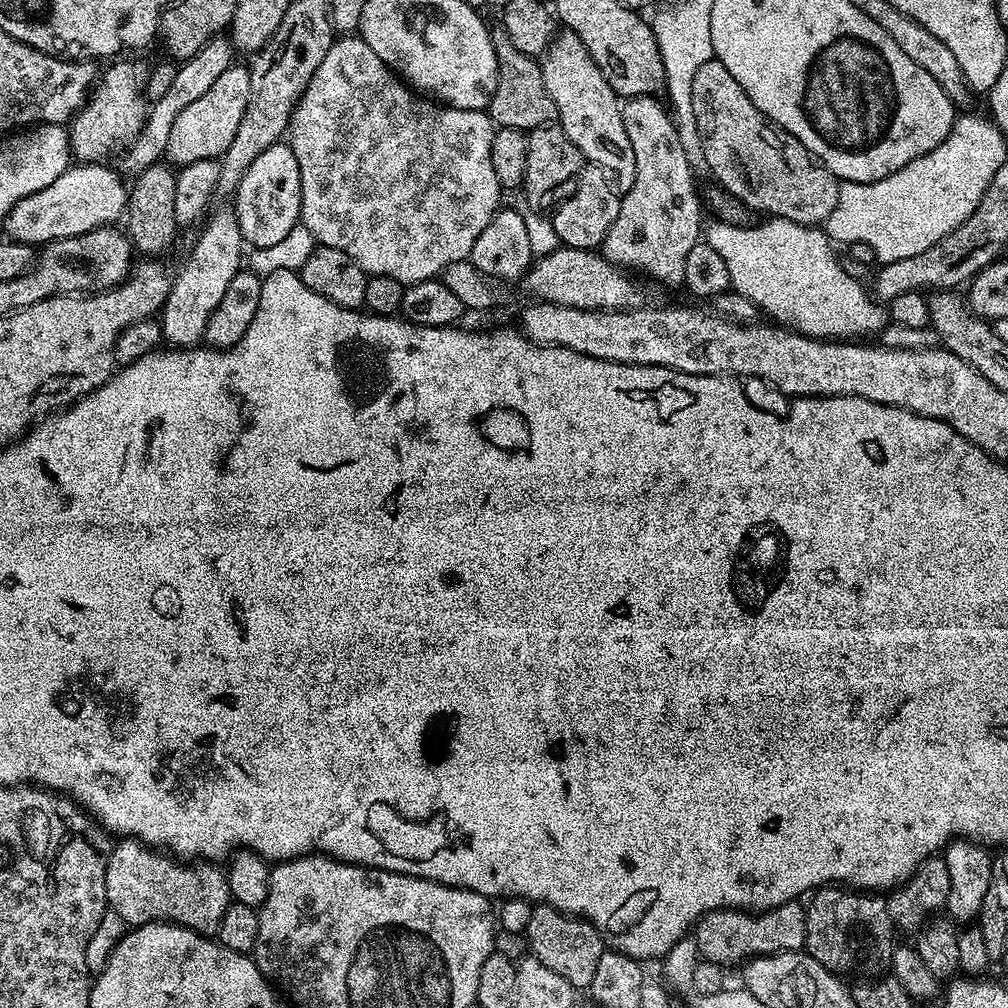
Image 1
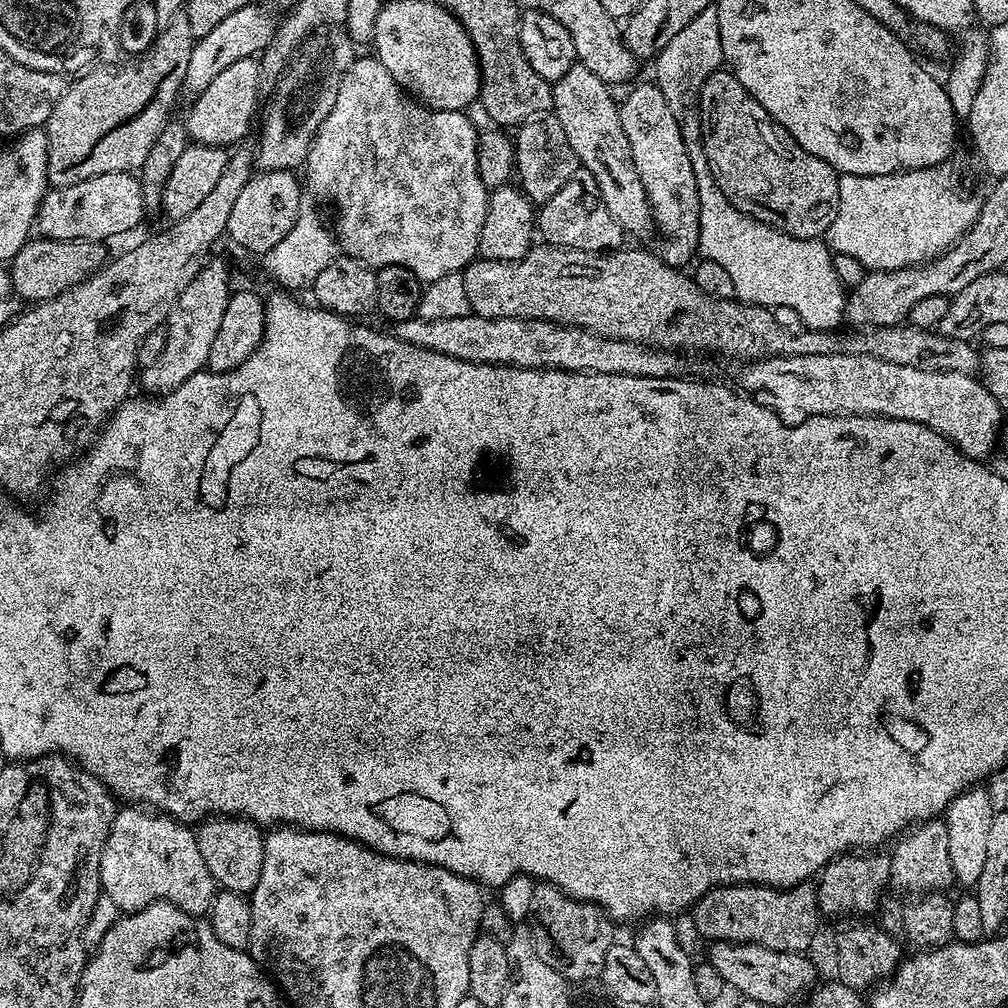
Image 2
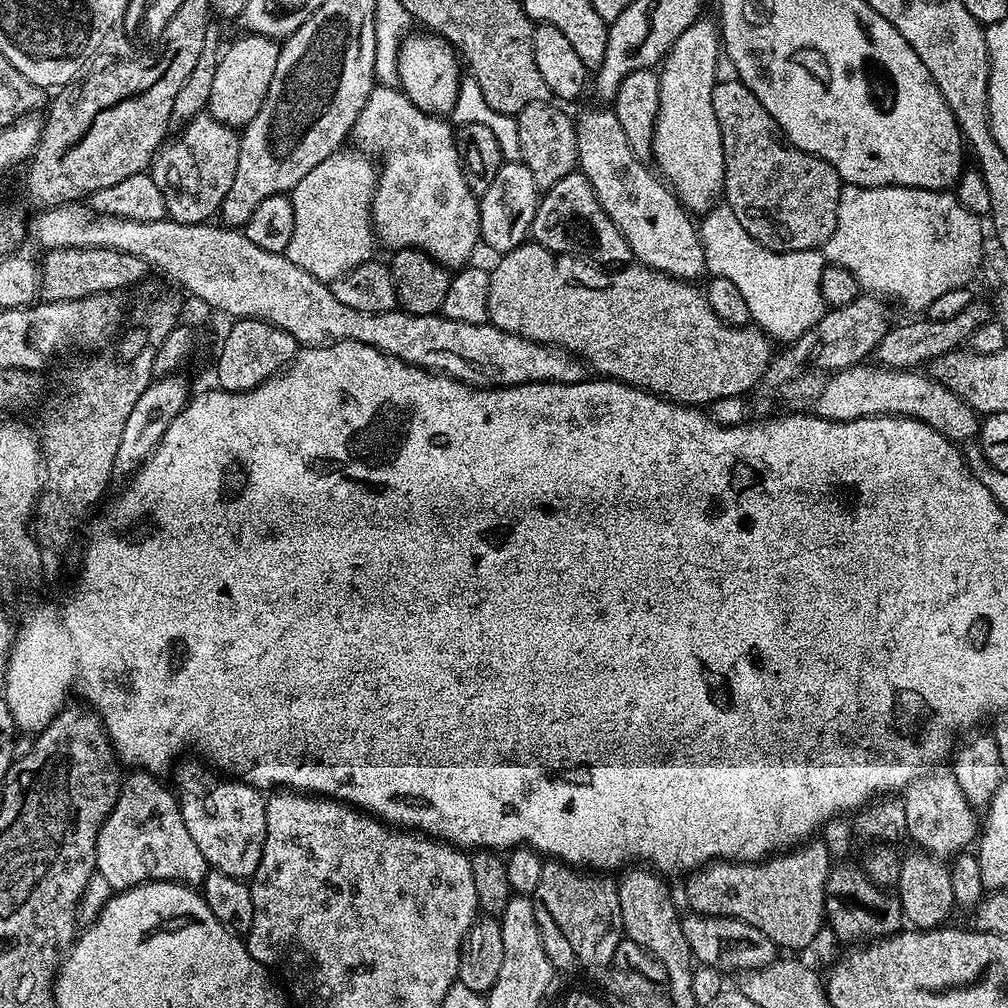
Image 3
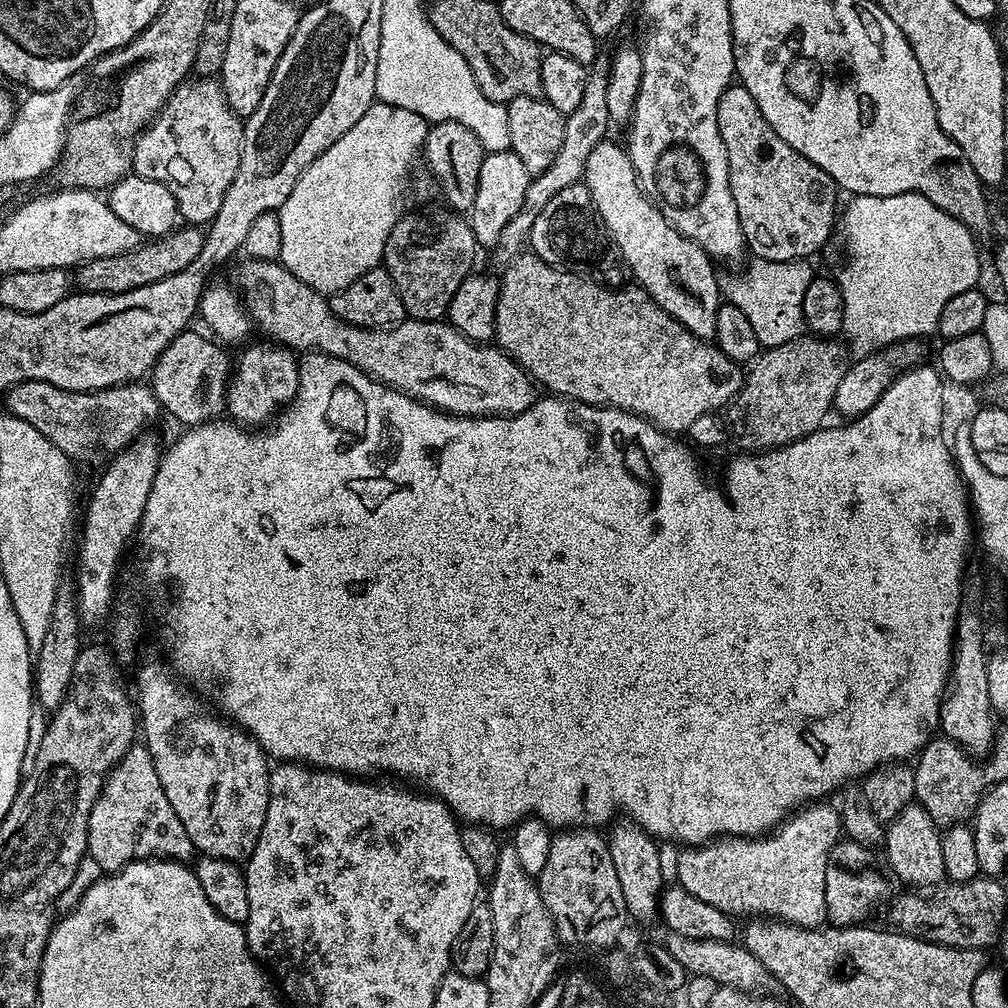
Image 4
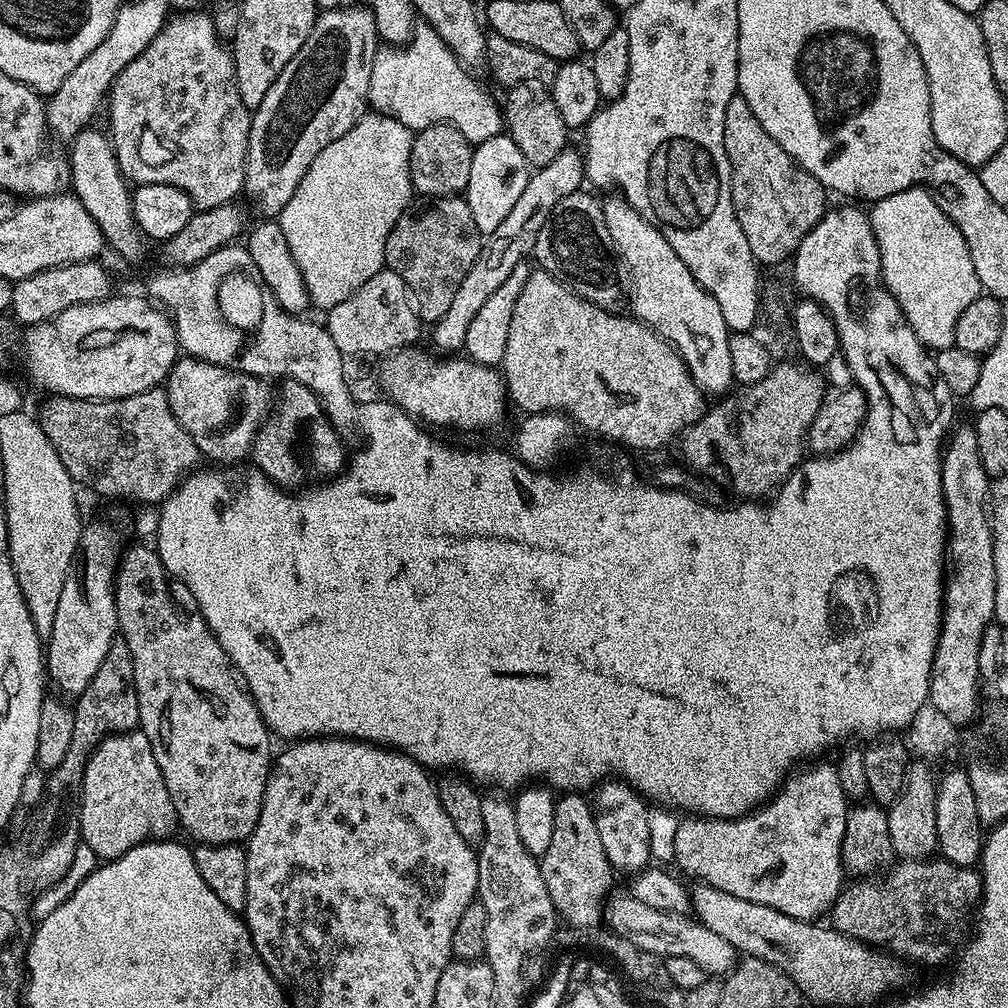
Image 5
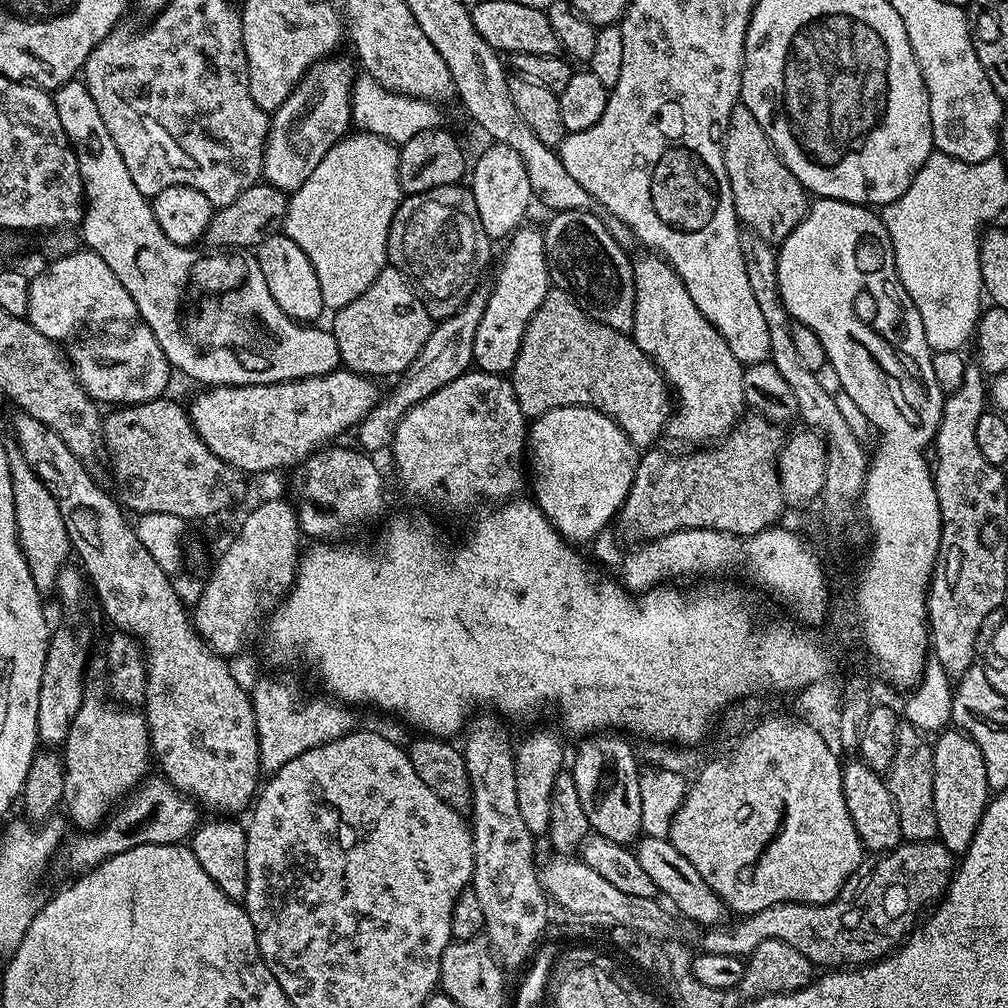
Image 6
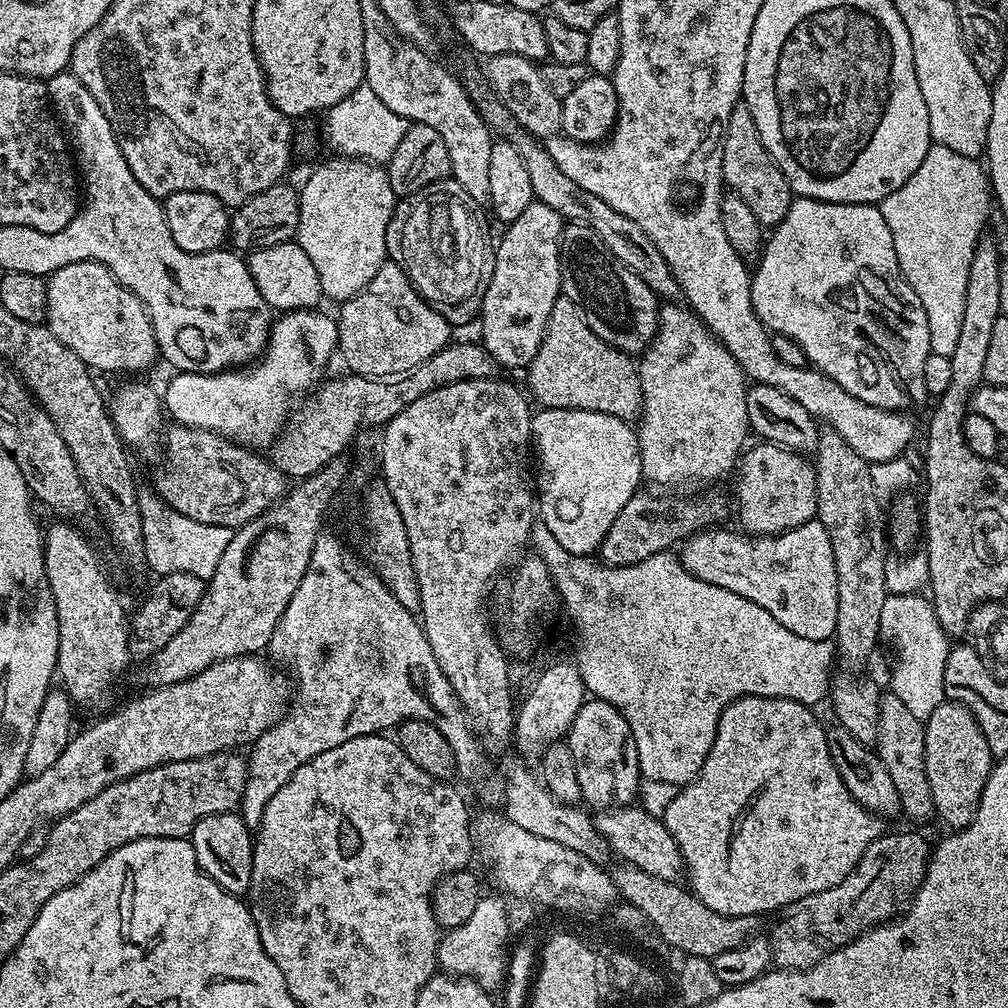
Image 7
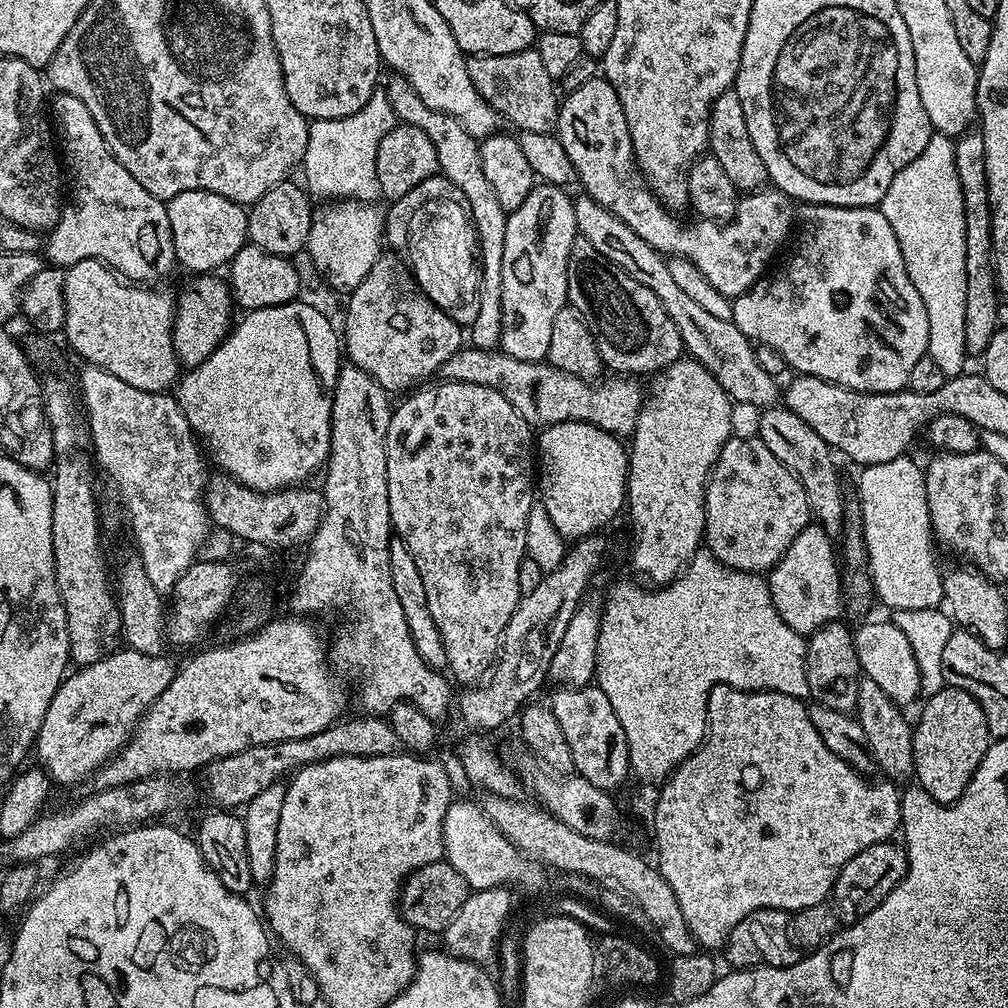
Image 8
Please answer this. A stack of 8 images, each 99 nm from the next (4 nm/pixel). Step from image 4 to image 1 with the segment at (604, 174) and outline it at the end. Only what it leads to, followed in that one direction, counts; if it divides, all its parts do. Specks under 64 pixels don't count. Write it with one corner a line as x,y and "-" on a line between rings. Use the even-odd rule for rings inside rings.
560,30
552,37
548,51
542,57
542,78
546,82
546,90
550,90
550,98
554,98
556,103
558,127
564,131
566,138
578,146
587,163
602,166
621,189
627,190
634,182
634,146
630,146
626,126
622,126
622,104
610,82
606,82
602,70
598,70
594,58
590,58
590,50
582,46
582,38
578,38
578,34

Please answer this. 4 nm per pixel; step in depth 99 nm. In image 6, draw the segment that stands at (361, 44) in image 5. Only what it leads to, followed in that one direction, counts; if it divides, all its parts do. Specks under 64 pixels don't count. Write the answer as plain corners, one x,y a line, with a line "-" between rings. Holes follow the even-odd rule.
332,56
308,68
282,106
271,113
264,144
263,179
276,189
295,192
352,126
352,86
356,73
351,64

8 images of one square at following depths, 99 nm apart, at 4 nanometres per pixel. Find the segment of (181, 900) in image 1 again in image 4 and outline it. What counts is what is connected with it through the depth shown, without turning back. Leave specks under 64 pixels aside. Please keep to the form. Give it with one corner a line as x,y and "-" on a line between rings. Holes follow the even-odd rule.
131,747
117,764
113,764
108,779
104,781
100,797
90,810
87,855
92,857
94,862
98,862
104,874
115,874
127,864
134,863
136,859
159,858
177,862
188,862
193,859
194,849
190,842
190,834
186,834
182,822
178,822
178,814
174,814
174,806
170,806
166,799
166,790
162,790
162,782
158,782
158,773
154,771
154,762
147,747

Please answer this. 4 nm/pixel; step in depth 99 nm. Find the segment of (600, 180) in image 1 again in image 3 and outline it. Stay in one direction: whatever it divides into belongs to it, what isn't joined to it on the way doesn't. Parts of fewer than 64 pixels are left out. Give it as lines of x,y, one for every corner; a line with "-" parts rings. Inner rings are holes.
579,170
566,174
562,182
554,182
554,186
547,188
539,197
530,236
535,243
551,252
587,258
597,266
624,266
633,259
626,238
618,226
614,226
606,210
602,210
590,182

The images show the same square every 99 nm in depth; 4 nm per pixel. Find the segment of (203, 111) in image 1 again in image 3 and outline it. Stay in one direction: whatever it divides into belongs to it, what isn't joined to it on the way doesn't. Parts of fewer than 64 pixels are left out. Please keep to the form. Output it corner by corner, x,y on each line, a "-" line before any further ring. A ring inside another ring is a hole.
240,34
232,45
220,53
220,61
214,70
214,83
210,85
207,115
214,117
227,128
243,129
258,114
270,86
274,68
278,63
281,45
269,36

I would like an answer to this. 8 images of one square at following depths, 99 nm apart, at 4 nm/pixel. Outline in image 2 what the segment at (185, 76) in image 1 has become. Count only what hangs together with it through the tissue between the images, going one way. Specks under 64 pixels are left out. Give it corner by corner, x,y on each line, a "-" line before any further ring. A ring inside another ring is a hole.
249,2
242,6
242,10
234,10
234,14
222,18
222,22
218,22
218,26
210,30
210,34
199,37
193,43
190,50
190,66
186,66
186,78
182,85
185,93
198,94
206,90
206,86
210,86
210,82
214,82
214,78
218,78
218,74
222,74
222,70
230,66
230,62
242,62
259,57
274,38
278,25
277,17
272,17
273,13
265,8
259,8
256,2

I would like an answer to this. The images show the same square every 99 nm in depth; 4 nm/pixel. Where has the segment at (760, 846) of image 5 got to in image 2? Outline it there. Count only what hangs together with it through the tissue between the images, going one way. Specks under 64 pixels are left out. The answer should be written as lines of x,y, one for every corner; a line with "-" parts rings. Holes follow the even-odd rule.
808,882
795,884
792,888
766,888
763,884
724,884
721,888
710,890
699,902
692,905
690,915
692,915
692,924
696,927
697,934
705,936
705,941
715,942
724,940
727,944
757,944
758,946
766,946
770,950
778,950
779,952
799,952
801,954
809,951
807,948
811,946
812,939
816,936
816,927
819,926
820,920
822,921
822,913
818,906
816,889

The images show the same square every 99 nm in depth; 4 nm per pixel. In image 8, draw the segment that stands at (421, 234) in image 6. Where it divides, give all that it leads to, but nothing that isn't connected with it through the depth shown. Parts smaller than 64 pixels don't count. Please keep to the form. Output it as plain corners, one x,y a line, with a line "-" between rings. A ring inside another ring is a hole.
442,174
418,182
410,194
391,201
386,212
386,240
393,244
397,253
406,257
406,263
416,277
420,289
430,297
450,319
461,326
471,326
478,318
480,301
480,266
476,246
476,229
472,226
472,217
464,202
464,195

